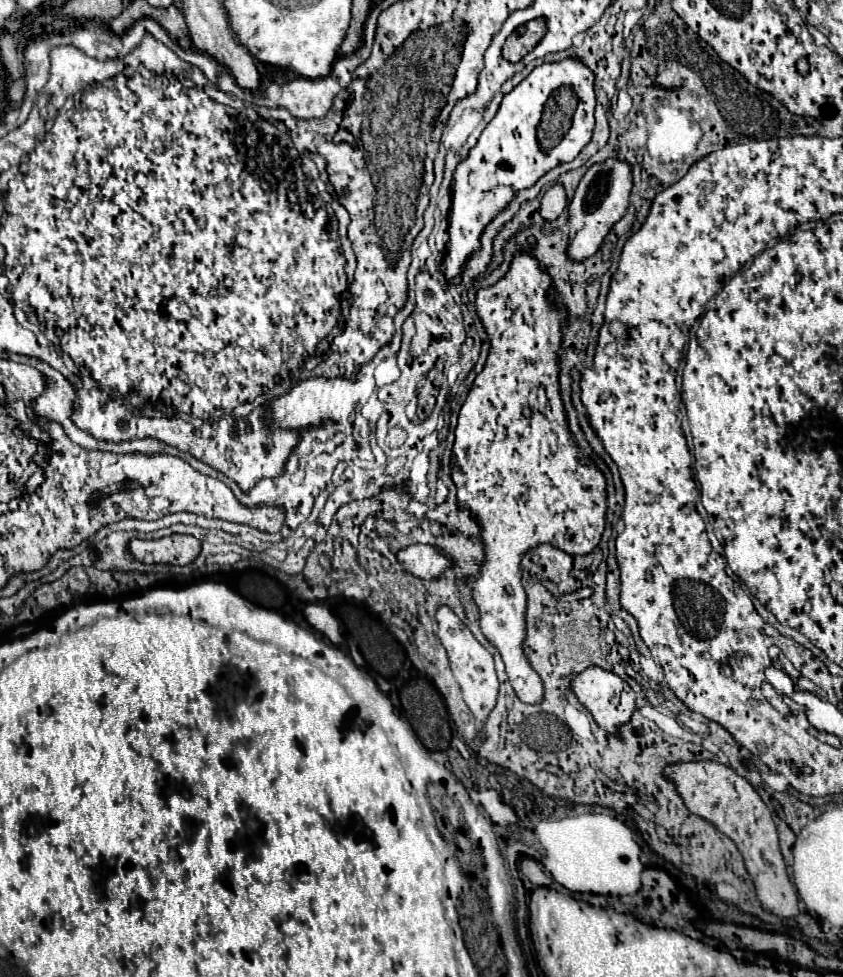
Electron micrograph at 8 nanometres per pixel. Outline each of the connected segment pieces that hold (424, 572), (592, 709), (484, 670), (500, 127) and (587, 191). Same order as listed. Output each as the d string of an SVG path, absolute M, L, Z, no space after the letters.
M409 545L397 551L397 561L403 569L419 579L439 579L443 577L449 563L453 563L447 555L443 555L435 545Z
M587 667L585 671L581 671L569 685L569 689L573 691L573 695L579 699L579 703L583 703L587 707L587 711L593 715L595 723L599 727L603 727L605 731L617 731L619 725L623 725L625 721L631 719L633 711L635 711L635 693L633 689L613 671L605 671L601 667Z
M441 606L435 619L439 625L437 637L441 639L443 647L447 649L453 675L455 675L455 679L463 691L463 701L467 703L467 707L471 709L471 713L475 715L477 721L485 721L487 715L491 713L491 709L495 707L497 691L499 691L499 681L497 681L495 667L493 667L493 655L473 637L469 627L463 625L461 619L449 607Z
M569 57L557 63L543 63L535 67L529 77L525 77L511 93L507 93L491 119L491 123L483 129L477 145L469 151L467 159L461 161L453 173L453 195L451 195L451 211L449 211L449 249L445 257L445 275L449 279L457 277L465 265L465 259L477 251L479 237L485 225L513 199L519 189L531 187L543 173L557 167L561 161L573 161L581 149L591 141L591 133L595 127L595 93L593 93L595 75L581 59Z
M605 159L603 163L589 167L569 203L569 257L573 261L583 261L601 247L605 235L621 219L621 215L625 215L631 187L631 165L623 159Z

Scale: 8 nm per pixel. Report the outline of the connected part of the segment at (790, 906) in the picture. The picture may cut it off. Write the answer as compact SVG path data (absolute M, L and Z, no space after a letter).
M695 761L667 767L667 777L677 785L687 809L707 821L711 821L721 833L725 833L741 851L745 867L755 883L757 897L763 909L779 917L799 915L797 891L787 877L787 865L779 851L777 827L773 823L769 807L763 803L759 793L739 777L731 767L719 761Z

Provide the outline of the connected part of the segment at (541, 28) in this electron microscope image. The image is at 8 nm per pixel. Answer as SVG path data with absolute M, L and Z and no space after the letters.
M543 17L533 19L529 23L523 23L505 41L505 45L503 45L503 57L507 61L511 61L511 63L521 61L529 51L533 51L533 47L545 37L545 33L547 33L547 23L545 23Z

